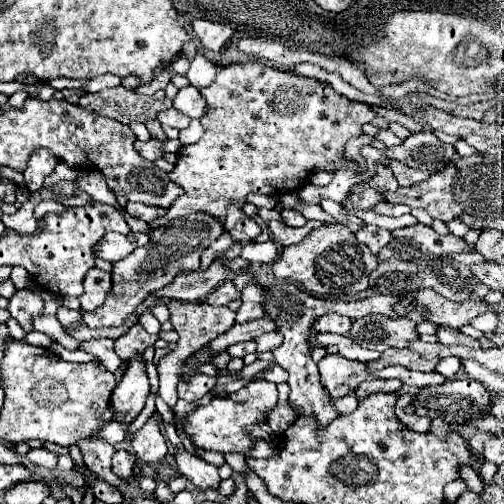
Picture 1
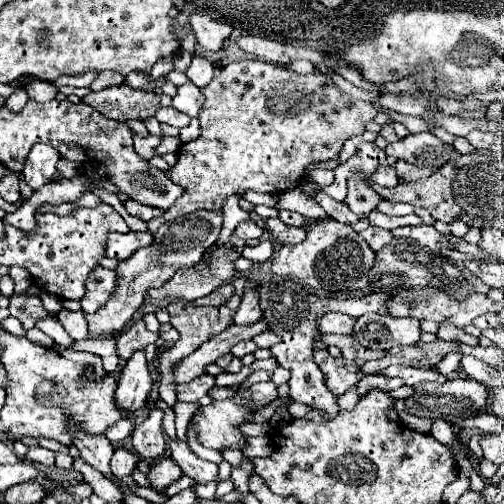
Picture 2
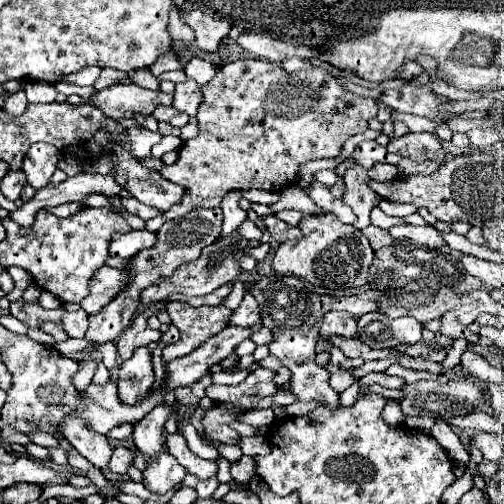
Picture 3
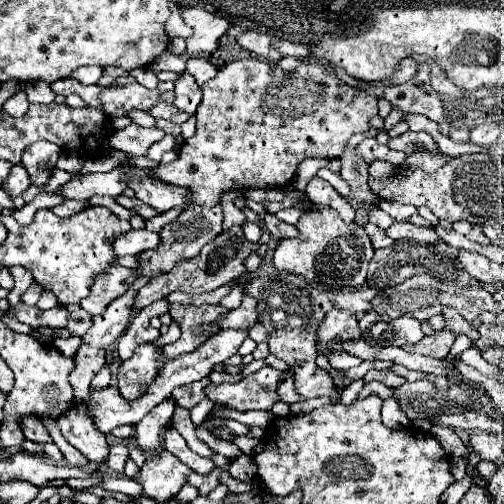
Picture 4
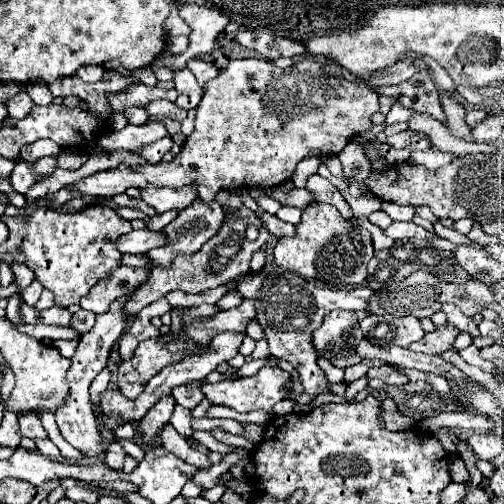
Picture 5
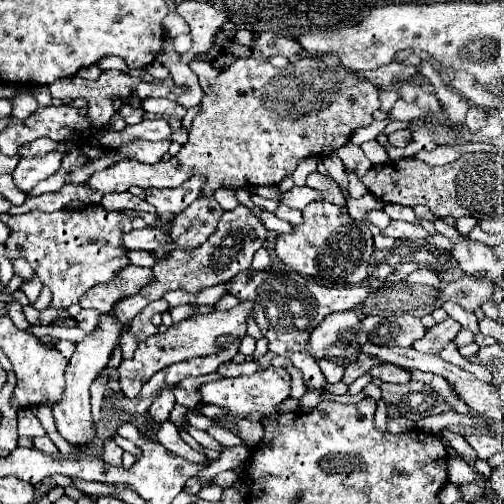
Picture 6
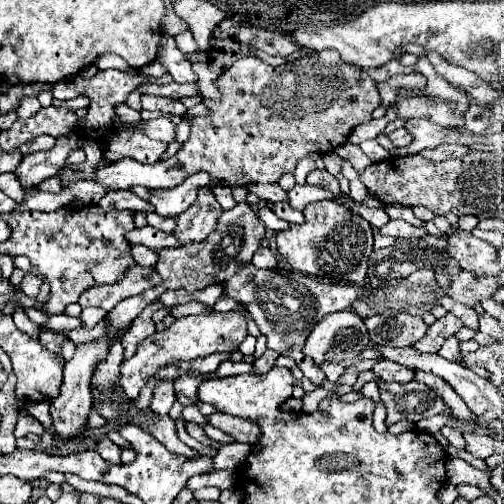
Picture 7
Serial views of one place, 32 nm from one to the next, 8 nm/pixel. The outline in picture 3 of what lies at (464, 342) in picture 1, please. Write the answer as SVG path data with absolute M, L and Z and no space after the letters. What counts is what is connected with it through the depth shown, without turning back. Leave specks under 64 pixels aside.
M450 312L442 318L440 334L448 336L448 338L452 338L452 340L456 340L456 338L464 338L464 340L468 340L470 344L476 344L476 342L478 342L478 336L476 336L474 332L468 332L468 328L466 328L466 326L458 324L458 322L456 322L456 318L454 318Z

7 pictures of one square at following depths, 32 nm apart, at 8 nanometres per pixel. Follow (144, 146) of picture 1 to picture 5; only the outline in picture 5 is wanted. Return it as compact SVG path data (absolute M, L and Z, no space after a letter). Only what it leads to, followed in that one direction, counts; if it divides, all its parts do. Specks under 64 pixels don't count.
M150 122L146 126L134 126L128 124L124 130L120 132L108 132L104 136L98 138L98 146L104 152L112 152L112 150L128 150L128 152L138 152L140 148L144 148L146 144L152 144L160 138L164 138L168 132L160 122Z

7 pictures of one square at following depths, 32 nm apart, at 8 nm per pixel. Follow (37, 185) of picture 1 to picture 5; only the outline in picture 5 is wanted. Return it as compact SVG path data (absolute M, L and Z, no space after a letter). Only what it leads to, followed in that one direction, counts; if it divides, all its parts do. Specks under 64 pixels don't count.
M42 140L42 142L28 144L28 148L24 148L24 152L22 152L22 158L24 158L24 162L34 164L34 162L38 162L40 158L46 158L46 156L56 158L58 154L60 154L60 146L58 146L58 144L52 144L52 142Z

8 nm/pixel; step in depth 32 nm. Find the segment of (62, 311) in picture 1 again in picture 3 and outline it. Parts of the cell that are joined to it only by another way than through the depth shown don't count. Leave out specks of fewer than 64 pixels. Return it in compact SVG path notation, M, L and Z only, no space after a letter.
M80 308L76 312L64 312L62 326L70 338L84 338L88 330L88 314Z

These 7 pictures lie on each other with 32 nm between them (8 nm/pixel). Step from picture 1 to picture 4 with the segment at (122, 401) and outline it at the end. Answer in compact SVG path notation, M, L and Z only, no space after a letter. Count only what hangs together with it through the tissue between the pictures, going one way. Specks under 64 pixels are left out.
M142 344L136 348L130 360L124 360L118 368L118 390L128 402L140 398L156 378L156 370L166 362L164 354L154 344Z

